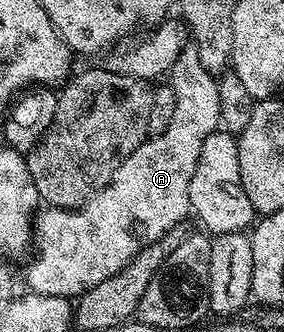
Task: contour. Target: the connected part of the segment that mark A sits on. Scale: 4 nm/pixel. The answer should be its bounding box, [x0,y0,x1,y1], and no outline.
[24,41,220,297]

